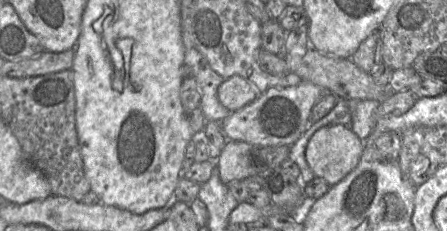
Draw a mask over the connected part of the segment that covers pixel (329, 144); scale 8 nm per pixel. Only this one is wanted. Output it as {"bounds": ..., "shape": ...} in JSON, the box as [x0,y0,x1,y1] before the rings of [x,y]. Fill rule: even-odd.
{"bounds":[305,125,364,186],"shape":[[[329,125],[311,137],[305,158],[315,177],[334,186],[357,167],[363,150],[364,141],[349,127]]]}

